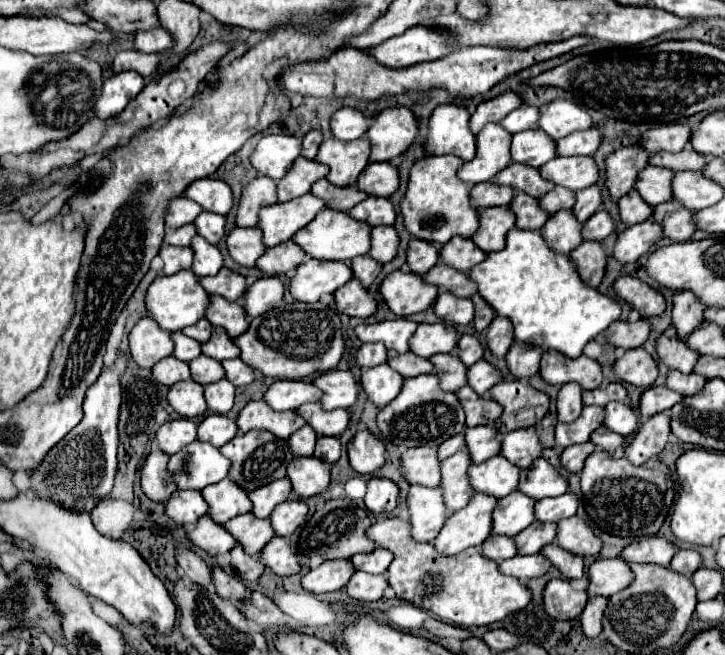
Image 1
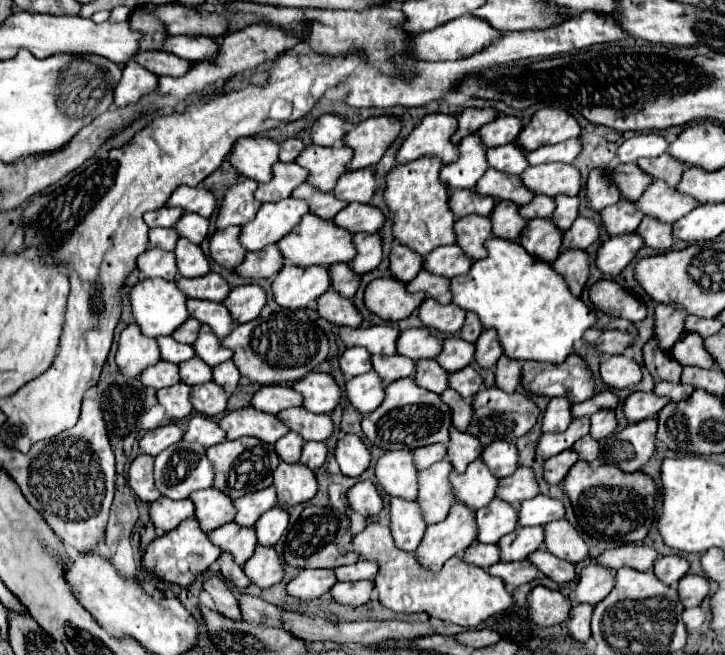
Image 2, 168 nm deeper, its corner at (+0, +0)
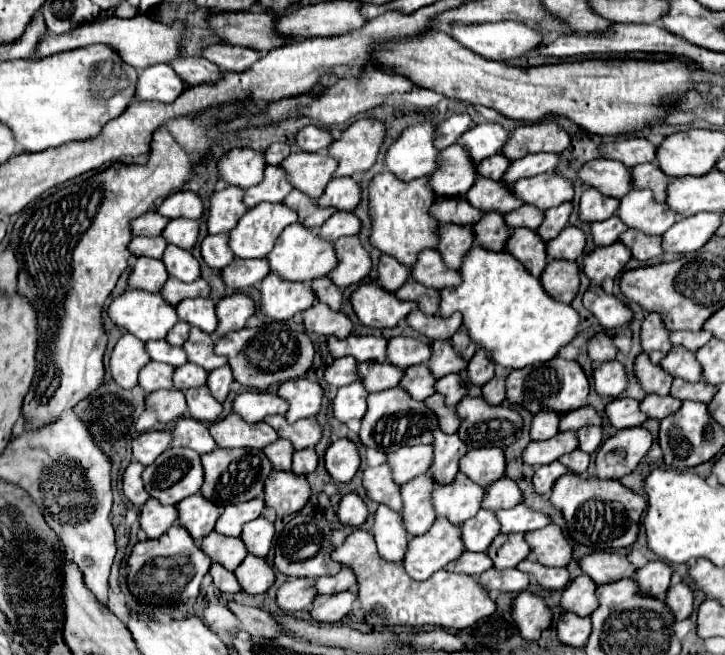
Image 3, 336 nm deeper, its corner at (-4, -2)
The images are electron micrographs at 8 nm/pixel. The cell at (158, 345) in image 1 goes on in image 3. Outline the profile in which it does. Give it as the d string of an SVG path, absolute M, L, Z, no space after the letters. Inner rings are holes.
M125 333L113 349L113 357L109 359L109 367L111 367L113 379L121 387L131 389L137 385L139 369L143 365L147 365L149 361L151 361L151 357L145 353L145 343L137 341L137 337L133 337L131 333Z

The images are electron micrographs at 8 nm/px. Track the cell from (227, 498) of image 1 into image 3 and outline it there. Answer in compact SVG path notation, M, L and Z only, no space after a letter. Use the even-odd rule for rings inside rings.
M201 493L187 497L177 505L179 509L179 523L189 531L189 535L201 543L205 535L209 535L215 529L217 517L221 517L221 509L213 505L211 501L205 501Z

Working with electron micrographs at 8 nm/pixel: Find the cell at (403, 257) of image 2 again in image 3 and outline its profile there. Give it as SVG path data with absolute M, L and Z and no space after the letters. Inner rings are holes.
M381 255L381 261L379 261L379 285L387 291L397 291L401 285L405 285L411 277L411 267L407 265L401 265L395 257L389 257L389 255Z

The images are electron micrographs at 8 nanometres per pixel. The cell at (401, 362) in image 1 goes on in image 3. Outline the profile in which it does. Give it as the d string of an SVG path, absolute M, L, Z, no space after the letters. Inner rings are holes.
M377 361L359 363L359 375L361 375L359 381L365 385L365 389L369 393L397 387L401 383L403 373L405 373L405 369L401 369L397 365L389 365L387 361L385 363L377 363Z

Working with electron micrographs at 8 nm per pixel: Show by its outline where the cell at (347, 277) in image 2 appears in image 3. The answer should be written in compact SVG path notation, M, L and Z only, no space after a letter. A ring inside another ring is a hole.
M319 277L317 281L311 281L311 287L317 293L317 301L327 303L333 311L341 309L343 293L341 289L337 289L337 285L333 285L333 281L329 281L329 277Z

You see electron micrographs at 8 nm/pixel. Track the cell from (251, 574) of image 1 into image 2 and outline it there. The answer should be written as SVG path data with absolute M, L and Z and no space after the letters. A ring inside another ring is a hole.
M221 553L217 561L219 561L219 571L221 571L221 575L225 577L225 581L233 583L233 585L235 585L235 587L239 587L239 589L243 589L243 587L247 587L247 585L249 585L247 575L243 573L243 569L241 569L237 563L233 563L231 555Z

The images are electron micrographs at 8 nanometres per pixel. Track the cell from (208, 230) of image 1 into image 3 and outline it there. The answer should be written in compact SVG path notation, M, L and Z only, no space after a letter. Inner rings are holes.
M173 219L163 231L163 237L181 249L193 249L199 237L199 221L195 219Z

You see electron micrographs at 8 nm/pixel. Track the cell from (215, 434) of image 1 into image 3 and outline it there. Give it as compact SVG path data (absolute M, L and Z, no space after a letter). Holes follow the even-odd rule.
M185 417L185 419L179 419L177 421L177 427L173 429L173 447L189 447L197 453L211 453L217 443L213 441L211 433L209 433L209 427L197 419L191 419L191 417Z

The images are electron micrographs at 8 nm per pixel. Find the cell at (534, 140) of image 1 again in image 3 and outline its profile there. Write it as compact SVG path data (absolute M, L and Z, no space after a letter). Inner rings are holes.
M497 153L497 155L487 157L485 161L481 161L481 163L477 165L477 171L479 171L479 175L483 175L483 177L489 177L489 179L499 181L499 179L505 175L505 169L509 169L509 165L511 165L511 161L509 161L503 153Z

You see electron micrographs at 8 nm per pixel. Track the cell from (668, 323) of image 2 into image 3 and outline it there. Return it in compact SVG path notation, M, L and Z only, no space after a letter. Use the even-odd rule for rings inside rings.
M647 313L641 325L641 347L645 353L649 353L653 363L661 363L661 359L669 353L671 341L669 341L669 329L665 329L665 323L661 321L661 315Z

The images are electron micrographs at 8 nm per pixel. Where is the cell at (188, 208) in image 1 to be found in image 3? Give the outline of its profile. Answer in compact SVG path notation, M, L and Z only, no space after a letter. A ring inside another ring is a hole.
M149 211L143 217L137 217L131 223L131 227L133 235L159 235L167 227L167 223L169 223L167 217L161 217L157 211Z

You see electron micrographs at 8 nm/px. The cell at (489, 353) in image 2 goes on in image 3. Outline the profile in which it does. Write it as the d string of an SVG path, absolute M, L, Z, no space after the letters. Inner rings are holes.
M477 349L477 353L473 355L473 359L467 365L467 371L469 371L469 379L475 385L483 387L487 381L493 379L495 365L493 365L493 361L489 361L489 355L485 353L485 349Z

